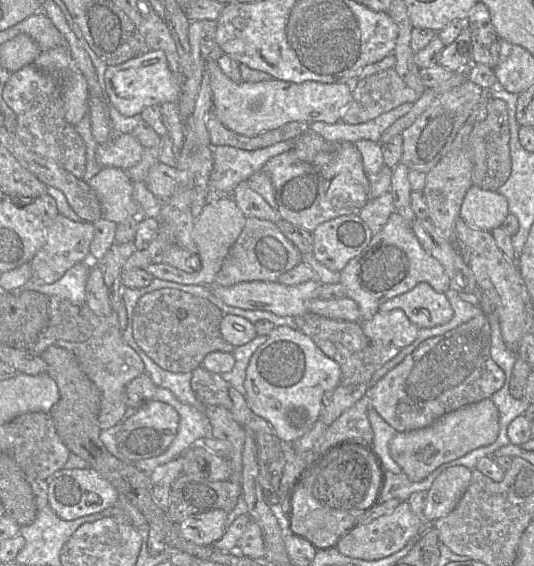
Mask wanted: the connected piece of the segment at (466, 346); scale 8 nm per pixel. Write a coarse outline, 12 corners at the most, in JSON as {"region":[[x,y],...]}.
{"region":[[488,314],[420,343],[327,427],[319,446],[285,445],[279,514],[321,450],[373,443],[376,410],[397,432],[490,398],[504,372]]}

